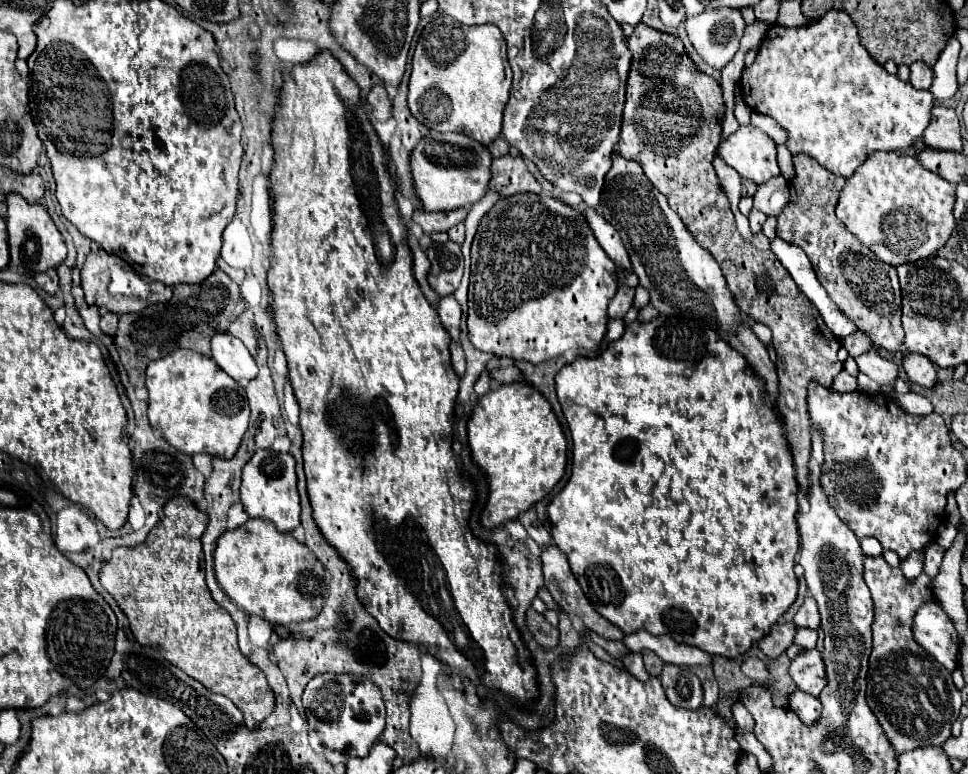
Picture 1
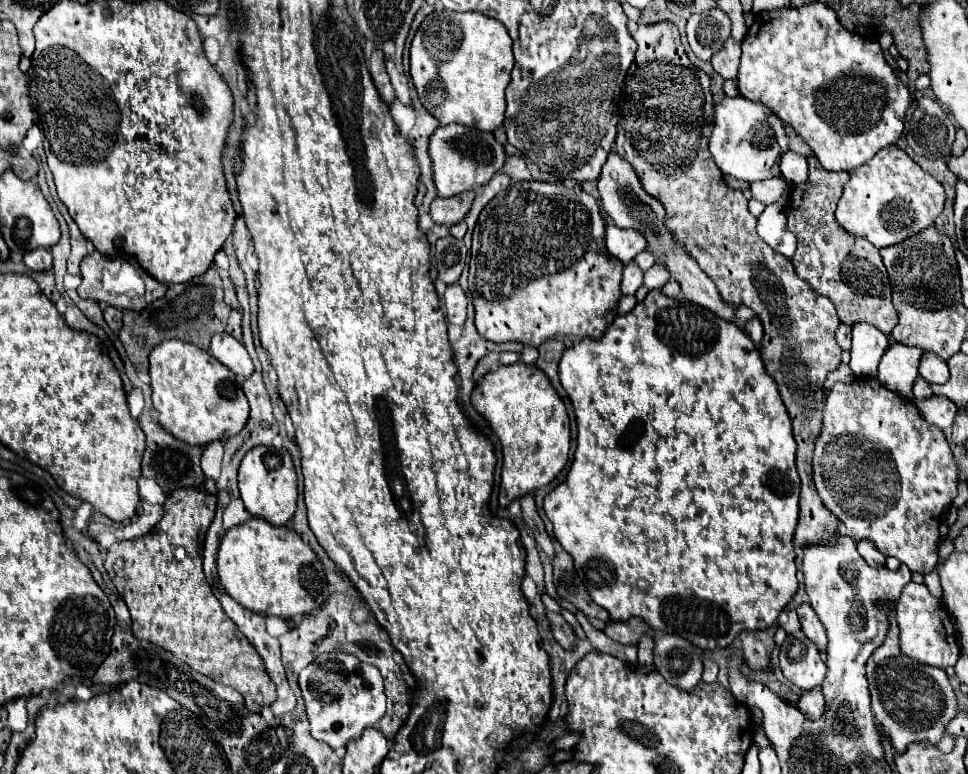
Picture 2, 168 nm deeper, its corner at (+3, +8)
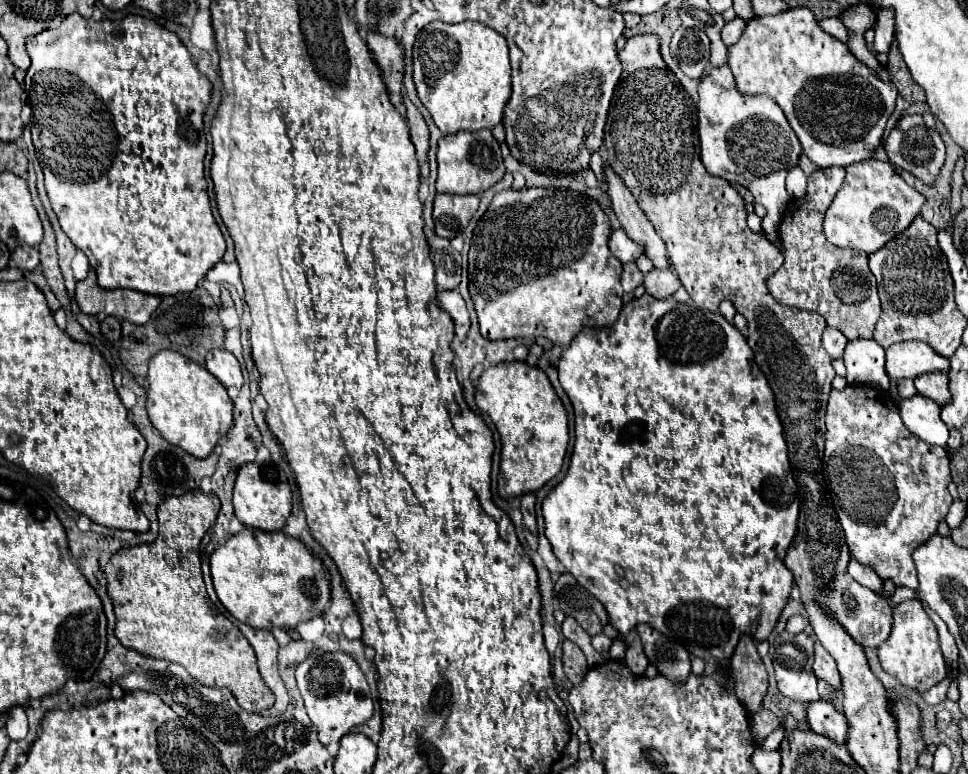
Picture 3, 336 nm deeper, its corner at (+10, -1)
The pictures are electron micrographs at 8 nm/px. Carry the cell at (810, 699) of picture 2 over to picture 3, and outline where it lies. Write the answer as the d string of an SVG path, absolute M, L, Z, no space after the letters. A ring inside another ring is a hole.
M818 700L808 706L808 726L812 732L822 734L830 738L836 744L848 742L848 722L844 718L844 712L836 710L834 704Z

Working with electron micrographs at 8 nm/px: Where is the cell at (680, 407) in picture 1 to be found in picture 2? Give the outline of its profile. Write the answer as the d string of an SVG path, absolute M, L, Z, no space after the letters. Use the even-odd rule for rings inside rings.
M655 289L649 291L645 301L637 303L633 311L615 317L599 341L583 339L565 349L559 361L559 379L577 417L577 451L567 479L545 497L543 509L553 523L555 539L573 557L575 571L591 599L603 607L613 621L641 617L655 631L679 635L699 649L729 647L741 631L771 627L781 609L797 593L793 533L799 517L799 475L795 467L797 445L791 433L791 419L753 341L737 325L719 319L701 305L689 301L679 303Z

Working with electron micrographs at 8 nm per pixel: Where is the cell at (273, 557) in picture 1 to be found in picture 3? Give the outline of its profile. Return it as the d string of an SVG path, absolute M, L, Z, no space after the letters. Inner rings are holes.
M244 528L210 556L210 570L224 608L252 628L292 630L300 622L322 616L330 602L328 568L302 540L284 532Z

